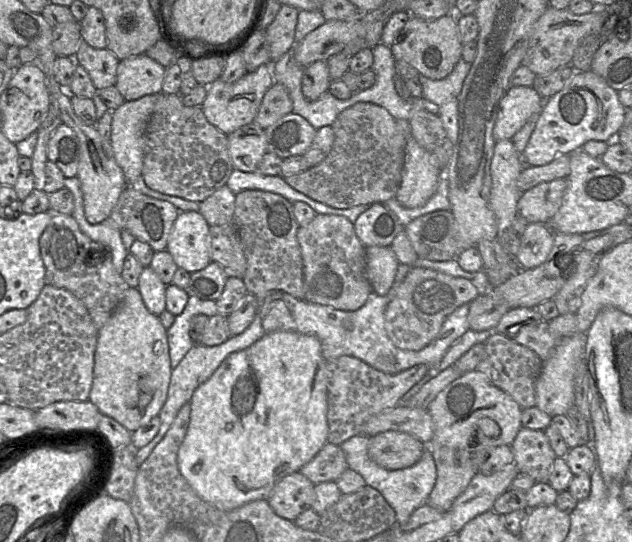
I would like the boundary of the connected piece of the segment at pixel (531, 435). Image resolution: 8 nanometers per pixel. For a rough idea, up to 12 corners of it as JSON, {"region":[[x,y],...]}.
{"region":[[520,428],[514,464],[547,483],[556,455],[541,430]]}

